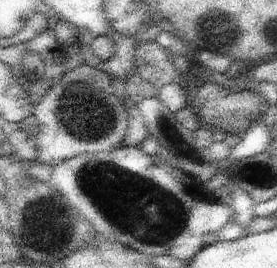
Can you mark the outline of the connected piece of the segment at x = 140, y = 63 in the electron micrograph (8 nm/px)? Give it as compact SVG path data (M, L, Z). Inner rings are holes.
M157 41L136 46L136 73L158 90L167 84L183 84L172 55Z

